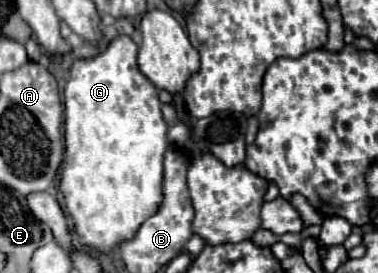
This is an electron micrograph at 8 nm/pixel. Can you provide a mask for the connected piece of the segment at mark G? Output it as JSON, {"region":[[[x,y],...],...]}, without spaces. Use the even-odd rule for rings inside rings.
{"region":[[[117,36],[105,52],[97,54],[91,60],[75,60],[71,66],[71,80],[65,84],[65,158],[61,164],[61,180],[59,180],[59,190],[63,192],[65,198],[65,206],[67,212],[73,220],[75,232],[79,236],[79,242],[87,248],[95,248],[103,254],[111,252],[115,246],[121,244],[121,240],[131,240],[133,232],[137,232],[137,228],[141,228],[141,224],[153,216],[153,212],[157,212],[157,208],[161,206],[161,180],[163,180],[163,156],[167,150],[167,124],[163,120],[161,114],[161,100],[157,96],[157,88],[153,86],[153,82],[141,74],[141,70],[137,68],[137,44],[129,38],[129,36]]]}

